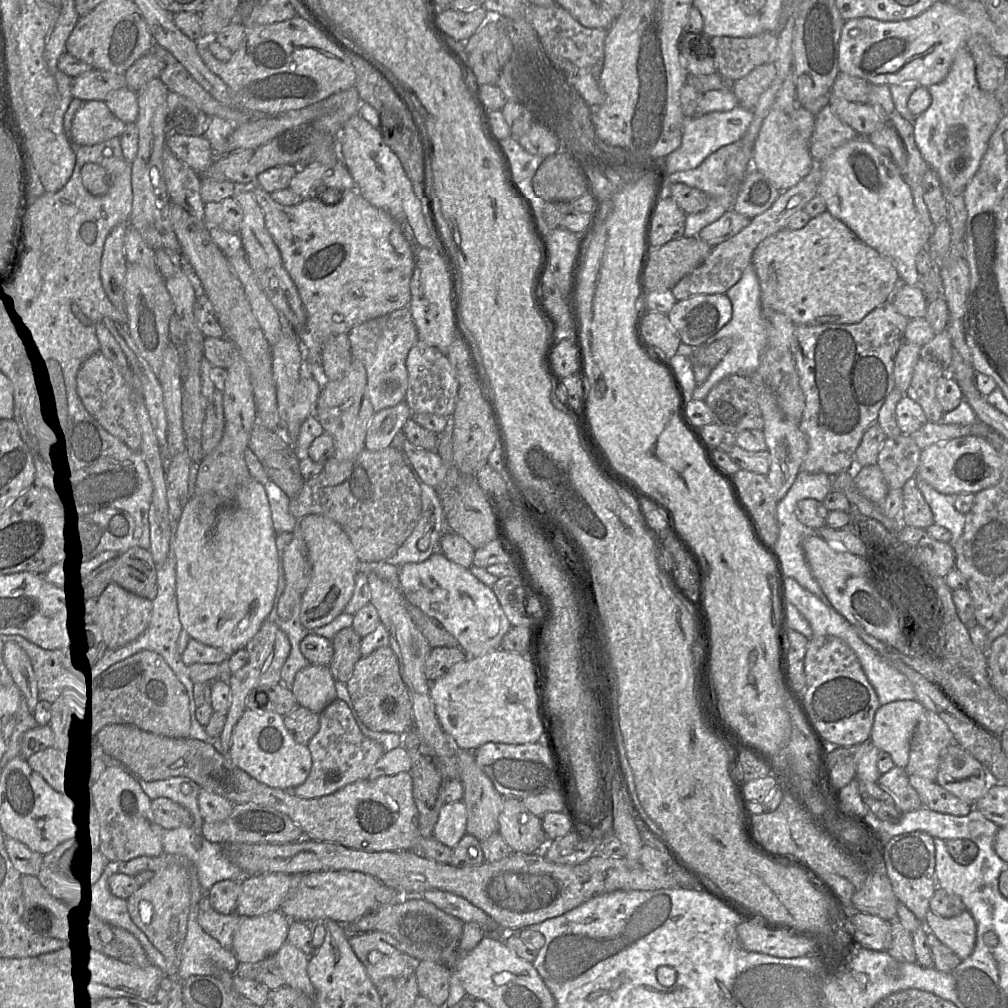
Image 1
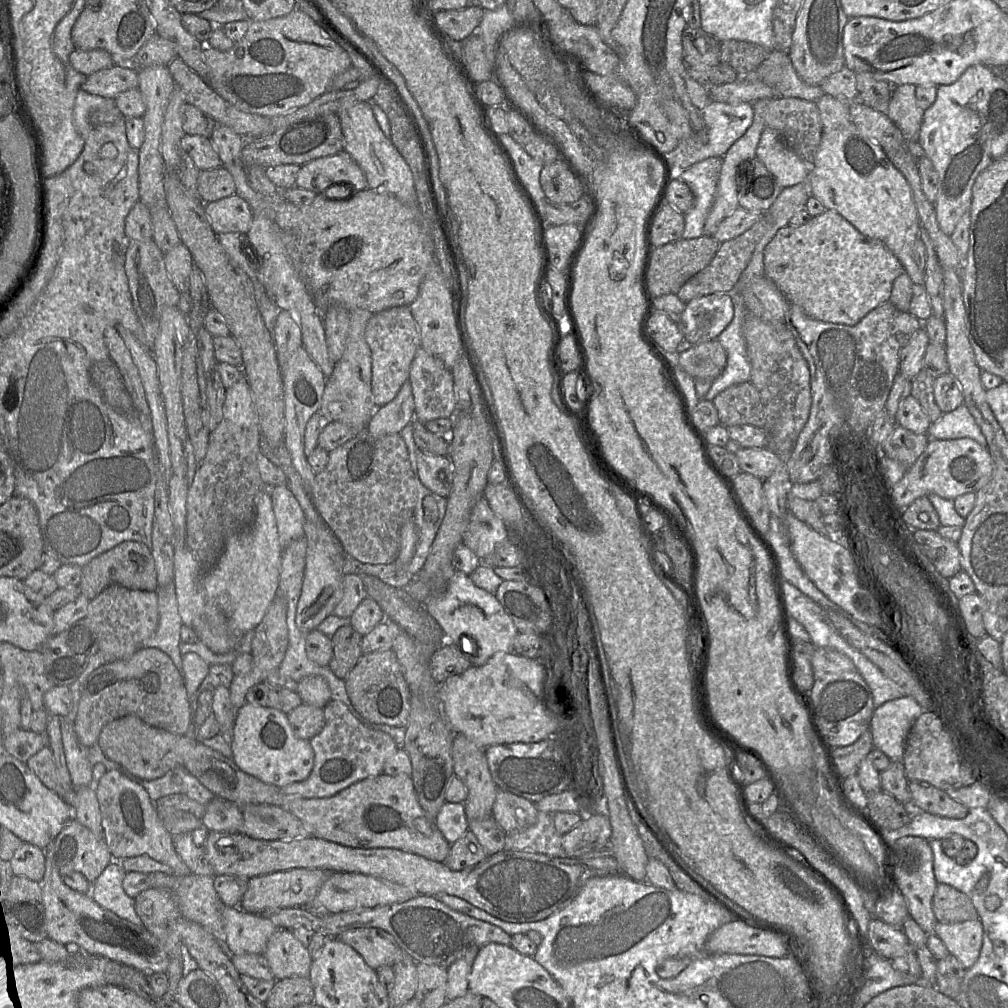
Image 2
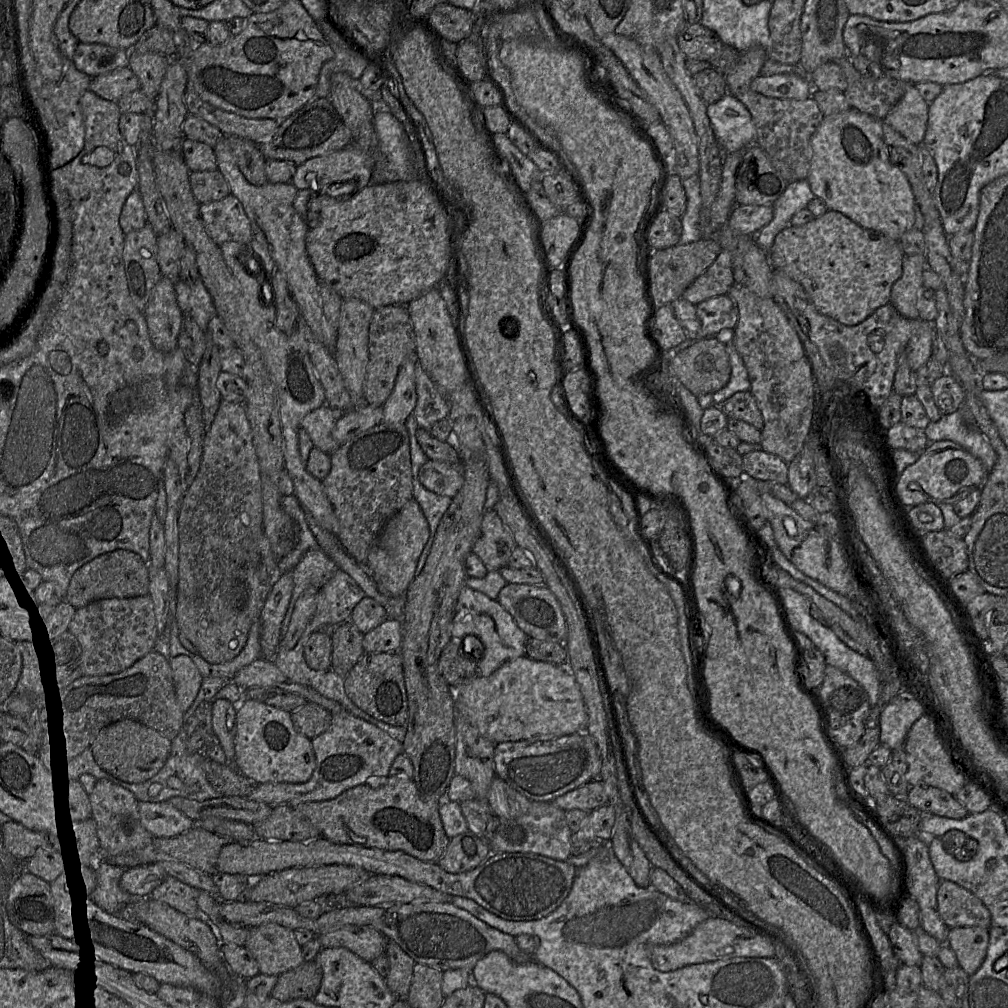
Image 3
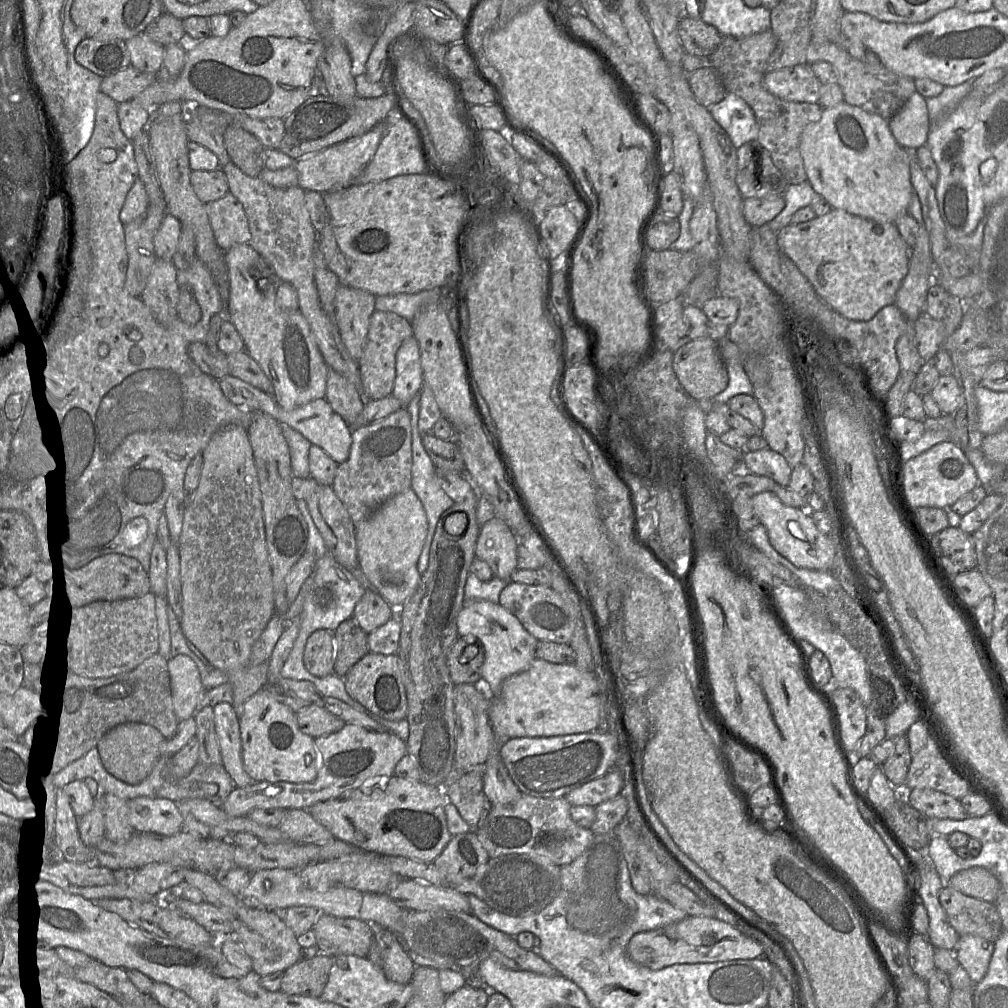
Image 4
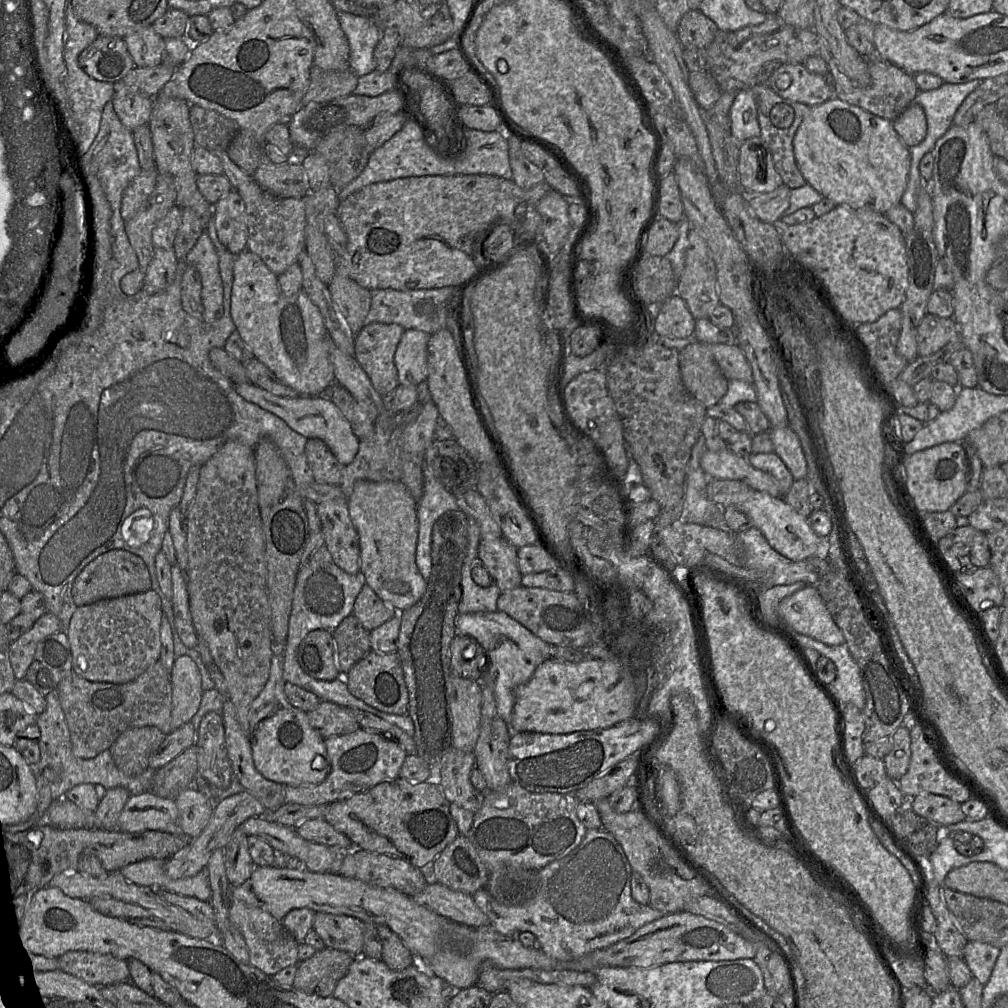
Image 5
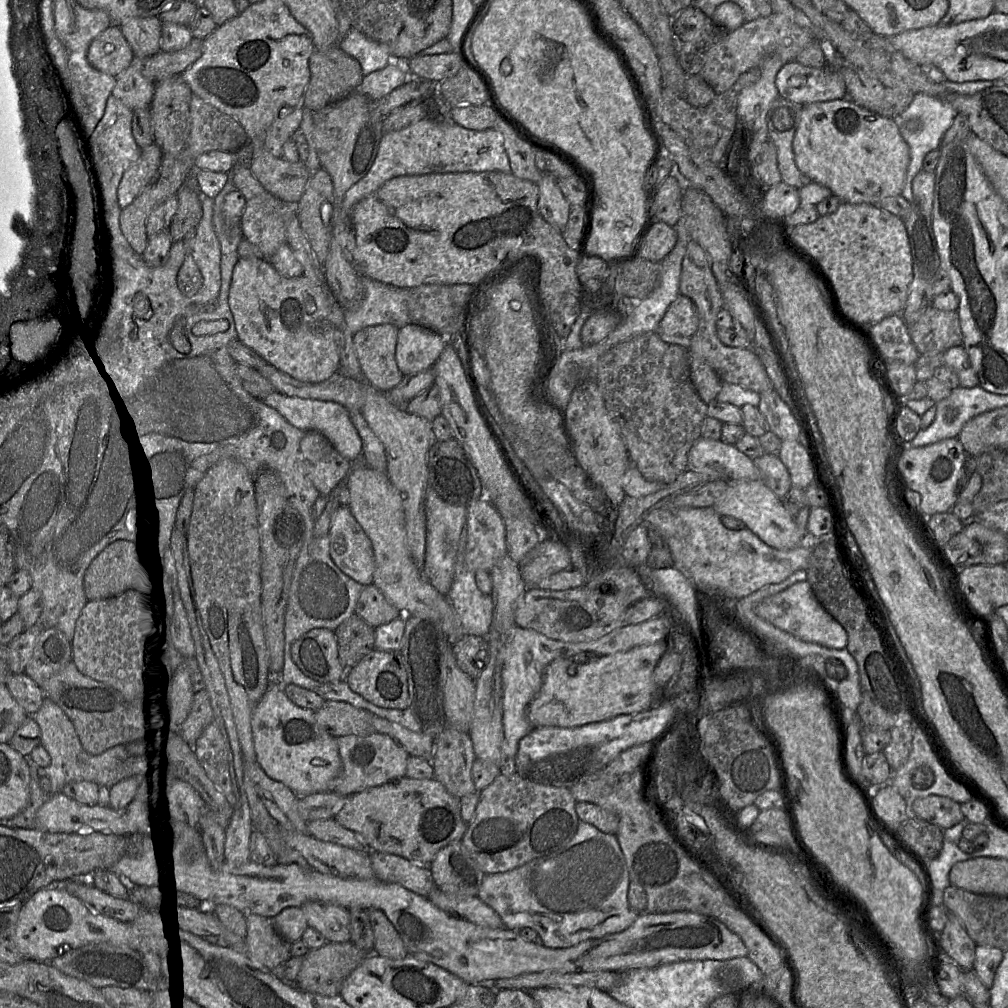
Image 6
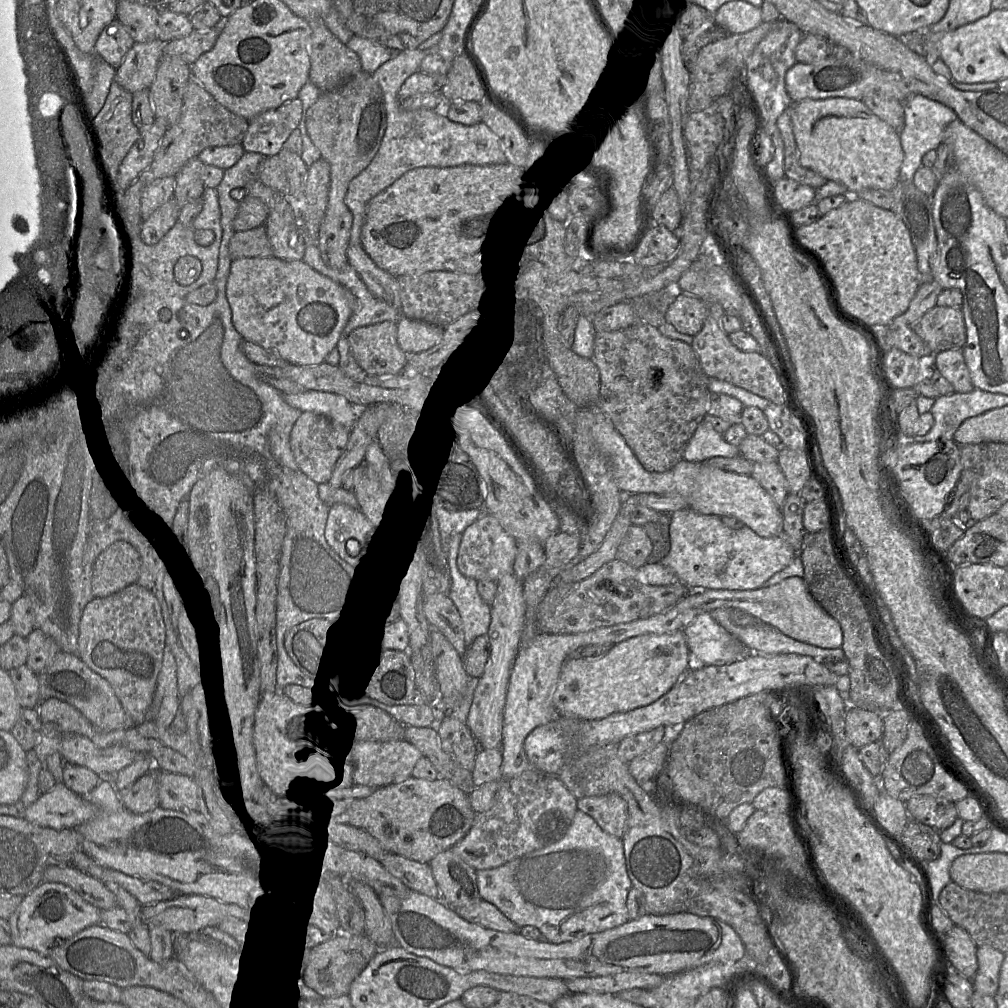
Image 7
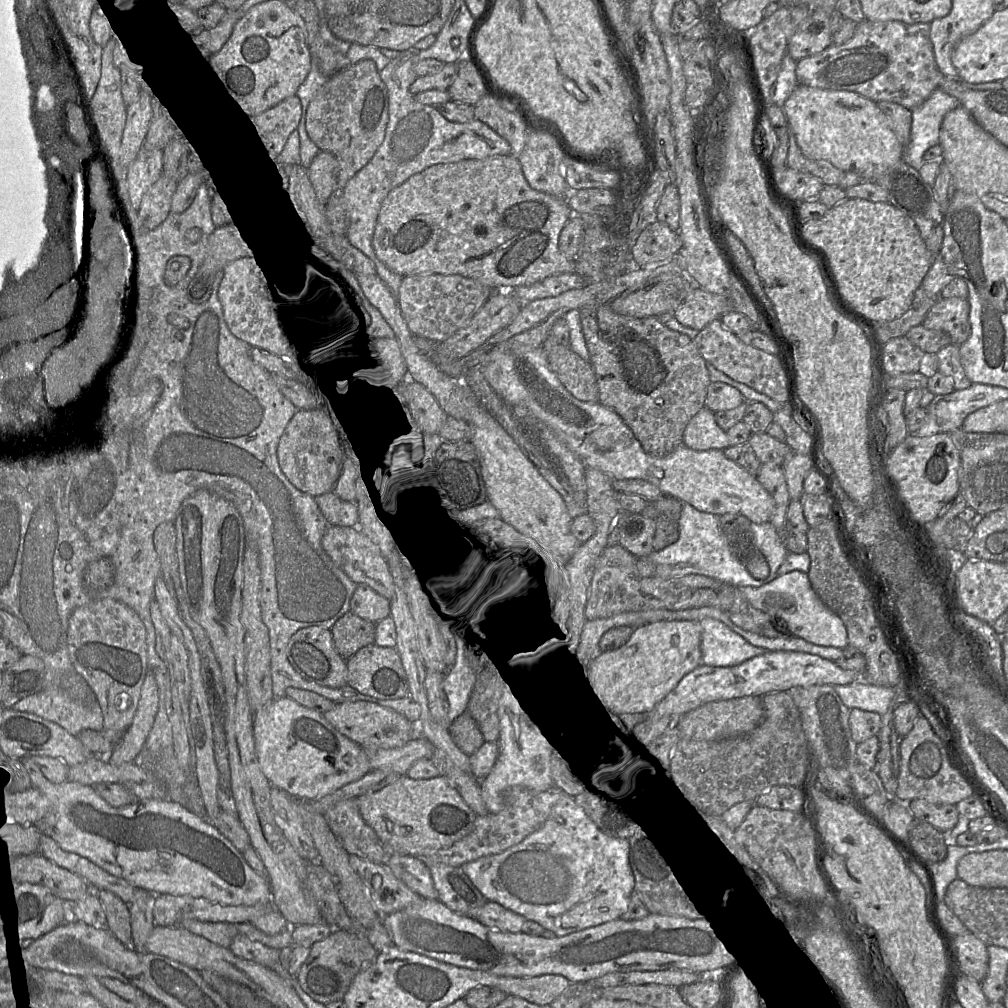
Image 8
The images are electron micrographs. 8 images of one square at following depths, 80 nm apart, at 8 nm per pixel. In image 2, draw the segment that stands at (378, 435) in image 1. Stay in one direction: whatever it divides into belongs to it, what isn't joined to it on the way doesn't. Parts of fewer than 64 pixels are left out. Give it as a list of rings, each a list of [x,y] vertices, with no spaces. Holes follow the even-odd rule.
[[[407,379],[391,402],[375,409],[366,429],[373,436],[399,434],[406,425],[416,419],[414,407],[412,386]]]

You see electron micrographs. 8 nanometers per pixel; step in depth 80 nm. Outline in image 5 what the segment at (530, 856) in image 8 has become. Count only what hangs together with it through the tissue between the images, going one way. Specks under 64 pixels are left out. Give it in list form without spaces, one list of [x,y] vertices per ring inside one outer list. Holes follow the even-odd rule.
[[[604,828],[588,829],[575,849],[539,870],[539,892],[532,899],[521,905],[505,905],[493,898],[485,888],[479,889],[472,897],[489,918],[490,926],[500,934],[517,936],[520,932],[531,932],[546,955],[559,961],[572,961],[628,938],[642,926],[665,916],[662,911],[648,904],[639,904],[632,898],[631,874],[630,863],[613,834]]]

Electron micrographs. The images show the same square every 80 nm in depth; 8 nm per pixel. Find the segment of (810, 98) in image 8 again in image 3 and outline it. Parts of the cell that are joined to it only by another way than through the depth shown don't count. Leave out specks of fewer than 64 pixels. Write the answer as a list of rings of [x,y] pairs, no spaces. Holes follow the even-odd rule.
[[[852,108],[824,116],[810,143],[812,158],[806,180],[815,197],[822,199],[828,210],[840,212],[860,227],[880,232],[896,241],[915,228],[915,196],[906,175],[890,160],[883,141],[881,120]]]

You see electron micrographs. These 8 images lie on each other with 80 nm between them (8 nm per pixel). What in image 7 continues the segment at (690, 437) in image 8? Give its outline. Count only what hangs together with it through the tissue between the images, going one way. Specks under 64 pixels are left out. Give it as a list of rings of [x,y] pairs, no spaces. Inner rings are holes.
[[[702,420],[685,447],[683,459],[689,462],[705,462],[712,457],[738,455],[741,455],[738,446],[728,443],[722,434]]]

